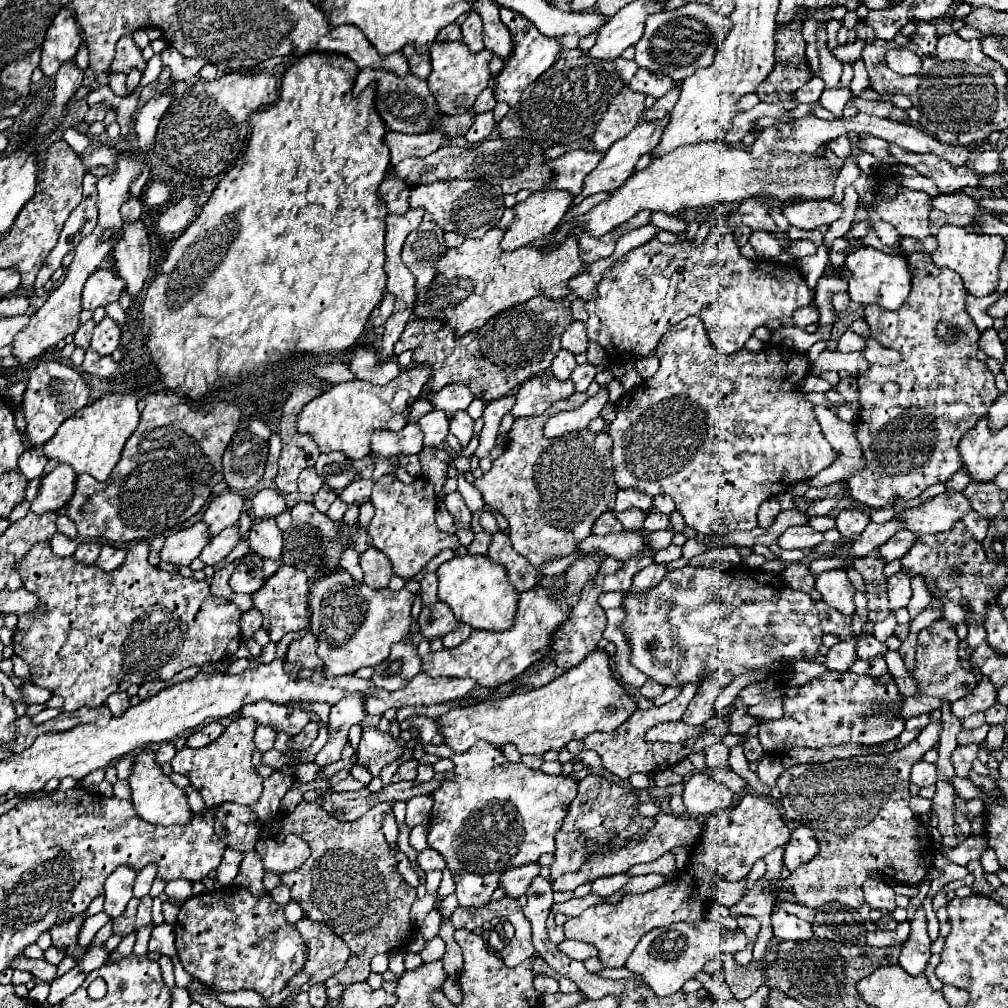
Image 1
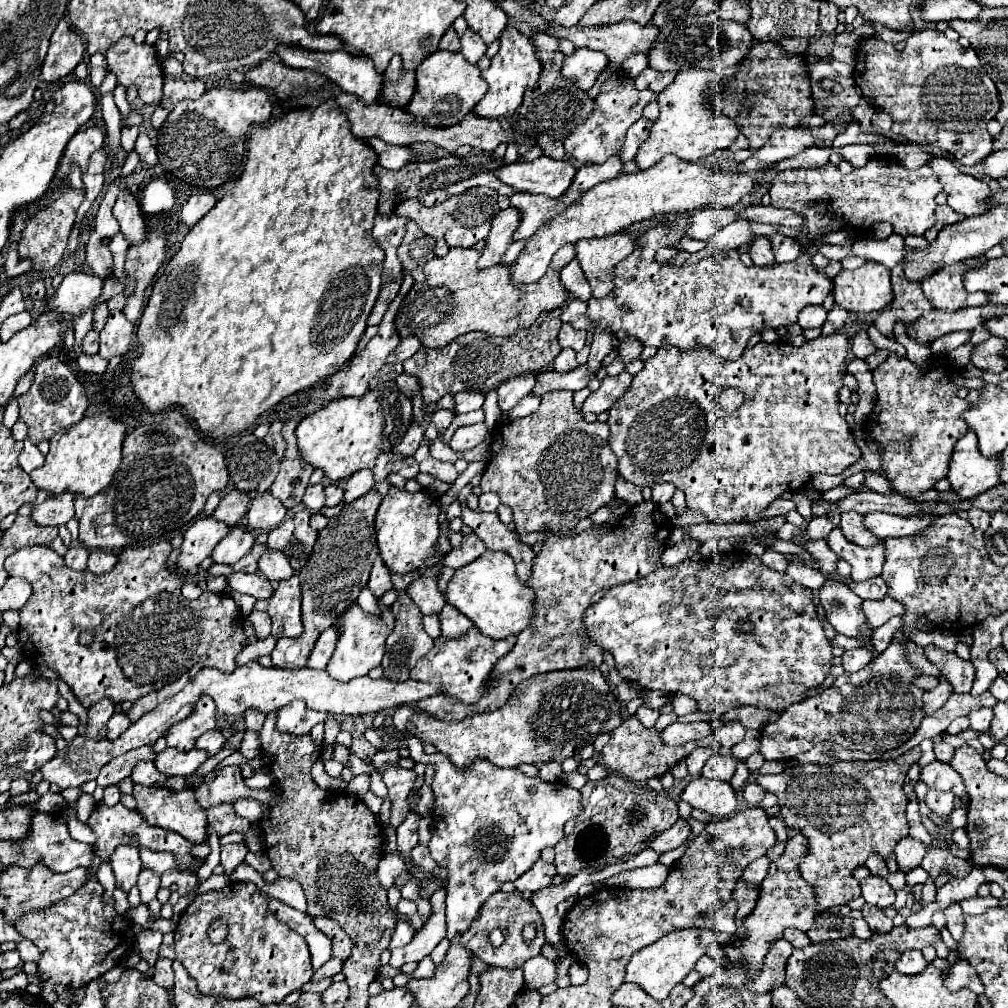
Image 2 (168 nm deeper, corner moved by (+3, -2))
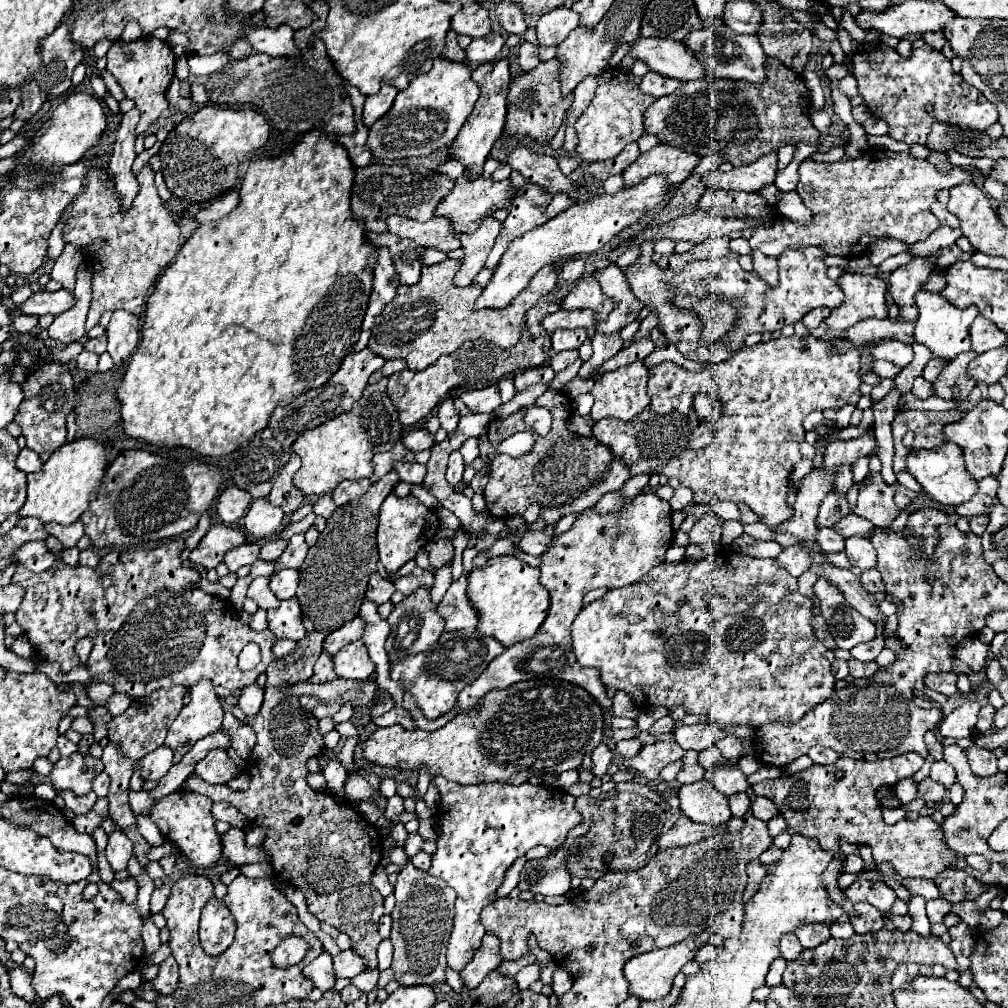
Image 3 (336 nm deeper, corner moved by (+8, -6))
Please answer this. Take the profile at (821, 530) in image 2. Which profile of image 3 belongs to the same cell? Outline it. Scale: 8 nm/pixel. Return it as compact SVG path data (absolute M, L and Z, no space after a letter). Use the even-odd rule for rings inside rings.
M830 492L822 506L820 506L820 512L818 512L818 526L824 528L832 528L836 522L840 522L840 518L844 518L846 514L850 514L848 510L848 500L846 498L840 498L836 492Z

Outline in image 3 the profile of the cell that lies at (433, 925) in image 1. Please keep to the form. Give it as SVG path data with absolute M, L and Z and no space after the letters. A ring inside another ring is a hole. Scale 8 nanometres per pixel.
M446 967L445 976L447 979L447 984L452 987L456 993L460 994L463 990L463 985L459 973L449 967Z

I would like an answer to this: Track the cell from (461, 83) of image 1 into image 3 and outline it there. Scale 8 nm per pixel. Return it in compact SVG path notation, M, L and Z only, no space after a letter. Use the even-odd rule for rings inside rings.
M436 58L430 72L416 76L406 90L400 90L394 106L388 114L384 114L374 126L369 129L366 146L372 150L372 154L378 160L396 160L396 158L410 158L410 156L426 156L442 146L450 146L454 138L458 136L462 124L470 116L476 100L480 96L478 84L472 80L472 72L466 62L452 62L446 58Z

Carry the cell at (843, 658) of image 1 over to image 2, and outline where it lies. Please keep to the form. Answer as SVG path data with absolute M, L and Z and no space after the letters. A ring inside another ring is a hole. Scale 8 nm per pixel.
M863 646L863 648L857 648L857 650L847 650L841 660L843 660L845 672L857 672L873 660L873 652L871 652L869 646Z

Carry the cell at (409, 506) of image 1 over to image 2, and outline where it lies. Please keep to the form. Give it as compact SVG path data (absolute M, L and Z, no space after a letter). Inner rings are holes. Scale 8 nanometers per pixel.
M391 486L389 494L383 498L379 506L375 518L375 530L381 558L389 570L397 574L419 570L423 568L425 558L433 554L433 546L439 536L439 502L429 490L405 492Z

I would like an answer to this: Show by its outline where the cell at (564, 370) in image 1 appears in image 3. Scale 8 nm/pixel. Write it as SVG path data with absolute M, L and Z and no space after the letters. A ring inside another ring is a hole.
M564 350L564 352L558 352L550 358L550 366L554 372L562 372L570 364L574 364L576 360L578 360L578 350Z

